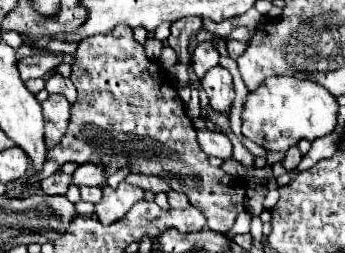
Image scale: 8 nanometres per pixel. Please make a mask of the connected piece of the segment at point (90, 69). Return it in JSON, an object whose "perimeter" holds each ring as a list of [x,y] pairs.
{"perimeter":[[[123,29],[123,31],[117,31],[113,39],[111,39],[111,33],[107,33],[107,35],[93,35],[93,37],[87,37],[87,39],[83,39],[83,41],[79,43],[79,49],[77,49],[77,53],[75,53],[75,57],[73,57],[73,59],[75,59],[75,67],[73,67],[71,81],[73,81],[73,83],[75,83],[75,87],[77,87],[77,101],[71,105],[71,121],[69,121],[67,133],[65,133],[65,137],[61,139],[61,143],[59,143],[57,147],[49,149],[49,153],[47,153],[47,161],[45,161],[43,171],[41,171],[41,173],[33,173],[33,177],[31,177],[31,181],[29,181],[27,185],[43,181],[45,177],[53,175],[53,173],[55,173],[55,171],[63,165],[63,163],[69,163],[69,161],[79,163],[79,165],[81,165],[81,163],[85,163],[85,161],[103,161],[103,163],[105,163],[105,175],[107,175],[107,177],[109,177],[111,173],[115,173],[119,167],[129,165],[129,167],[131,167],[131,173],[157,175],[157,177],[165,179],[165,181],[169,183],[169,187],[171,187],[171,189],[185,193],[185,195],[189,197],[191,205],[193,205],[193,207],[197,207],[197,209],[201,209],[201,211],[205,213],[205,217],[209,219],[209,221],[207,221],[207,225],[209,225],[209,229],[211,229],[211,231],[217,231],[217,233],[227,233],[227,231],[233,227],[233,223],[235,223],[237,215],[239,215],[241,211],[245,211],[245,195],[247,195],[247,185],[245,185],[245,181],[243,181],[243,179],[233,177],[233,175],[227,175],[223,169],[211,169],[207,155],[201,151],[201,147],[199,147],[199,143],[197,143],[197,137],[195,137],[195,127],[193,127],[193,123],[189,121],[189,117],[185,115],[185,107],[183,107],[181,99],[175,99],[175,89],[173,89],[173,83],[171,83],[171,81],[167,81],[167,83],[165,83],[165,79],[161,77],[161,67],[159,67],[157,63],[153,63],[153,61],[149,61],[149,59],[147,59],[145,49],[143,49],[143,47],[141,47],[135,39],[133,39],[133,33],[131,33],[129,29]]]}

